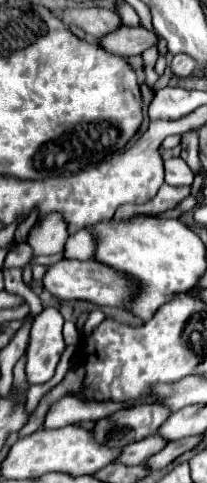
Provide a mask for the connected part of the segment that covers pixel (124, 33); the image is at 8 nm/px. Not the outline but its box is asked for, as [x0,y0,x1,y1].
[100,25,158,57]

